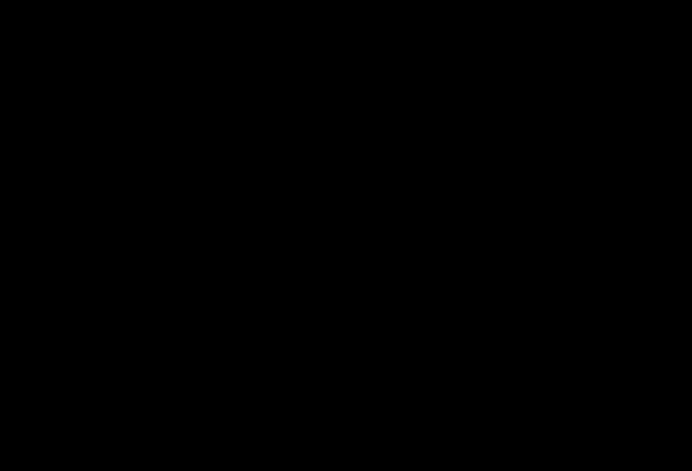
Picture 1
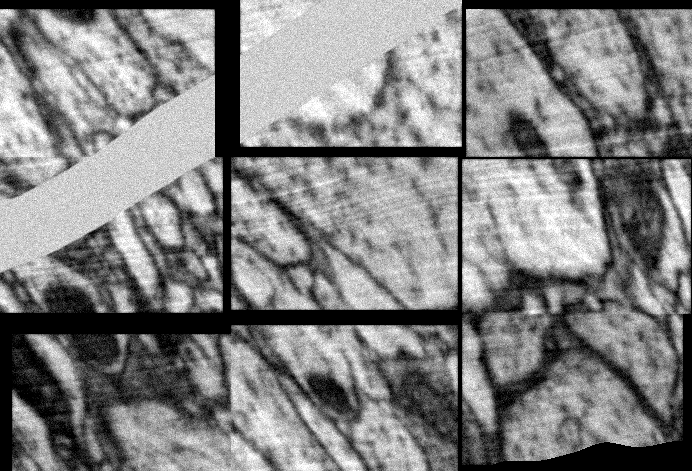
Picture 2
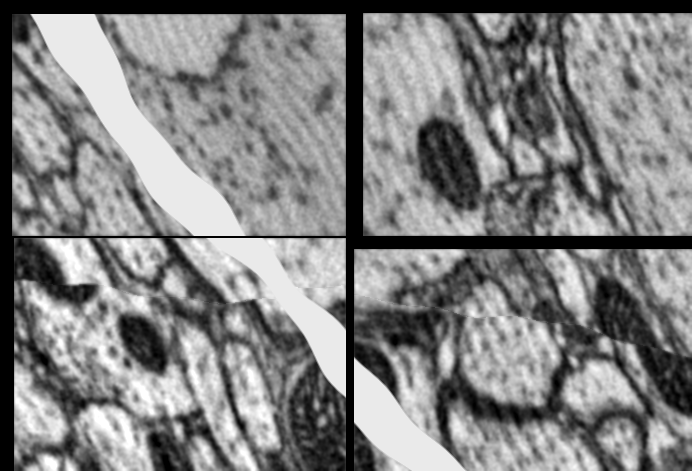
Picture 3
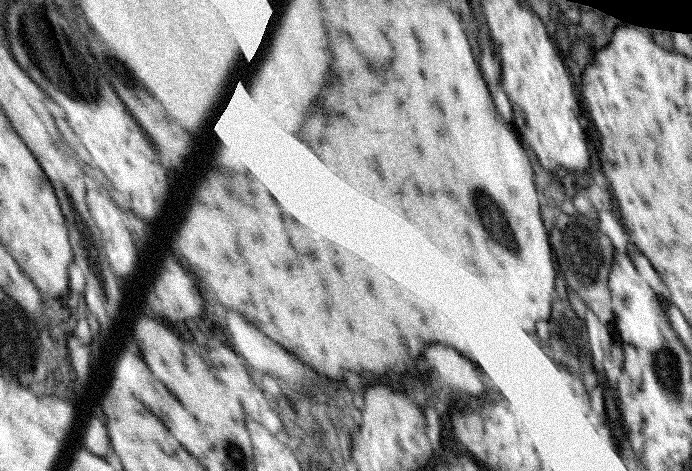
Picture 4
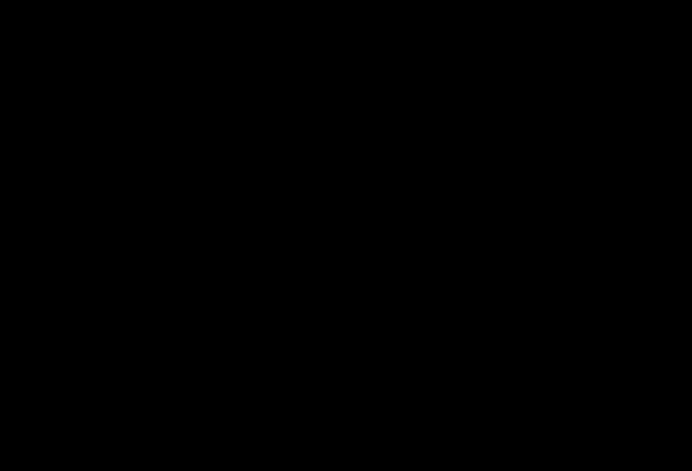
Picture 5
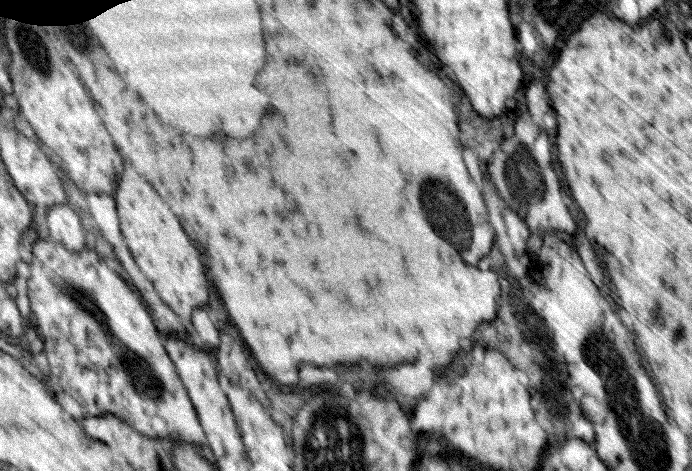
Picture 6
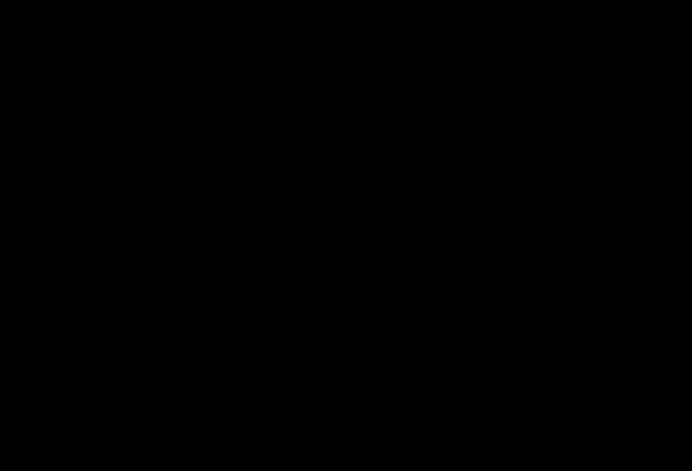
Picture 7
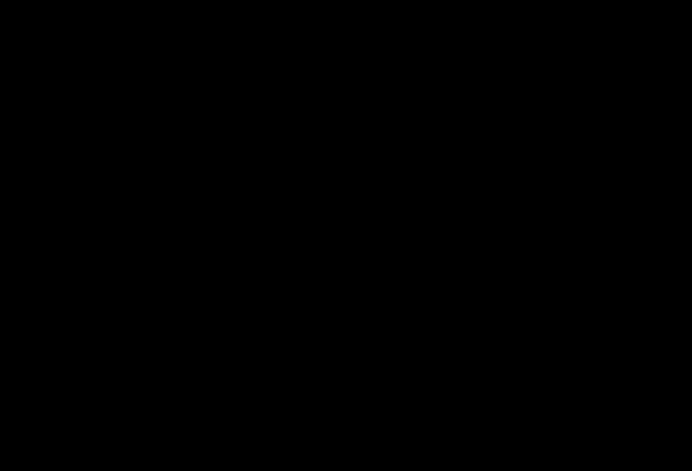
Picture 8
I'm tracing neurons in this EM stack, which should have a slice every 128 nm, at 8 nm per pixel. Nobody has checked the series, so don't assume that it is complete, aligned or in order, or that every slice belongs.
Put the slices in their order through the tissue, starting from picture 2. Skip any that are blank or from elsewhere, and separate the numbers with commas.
2, 4, 6, 3

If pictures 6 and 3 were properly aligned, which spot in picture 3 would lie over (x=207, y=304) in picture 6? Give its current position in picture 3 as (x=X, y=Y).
(x=182, y=266)

